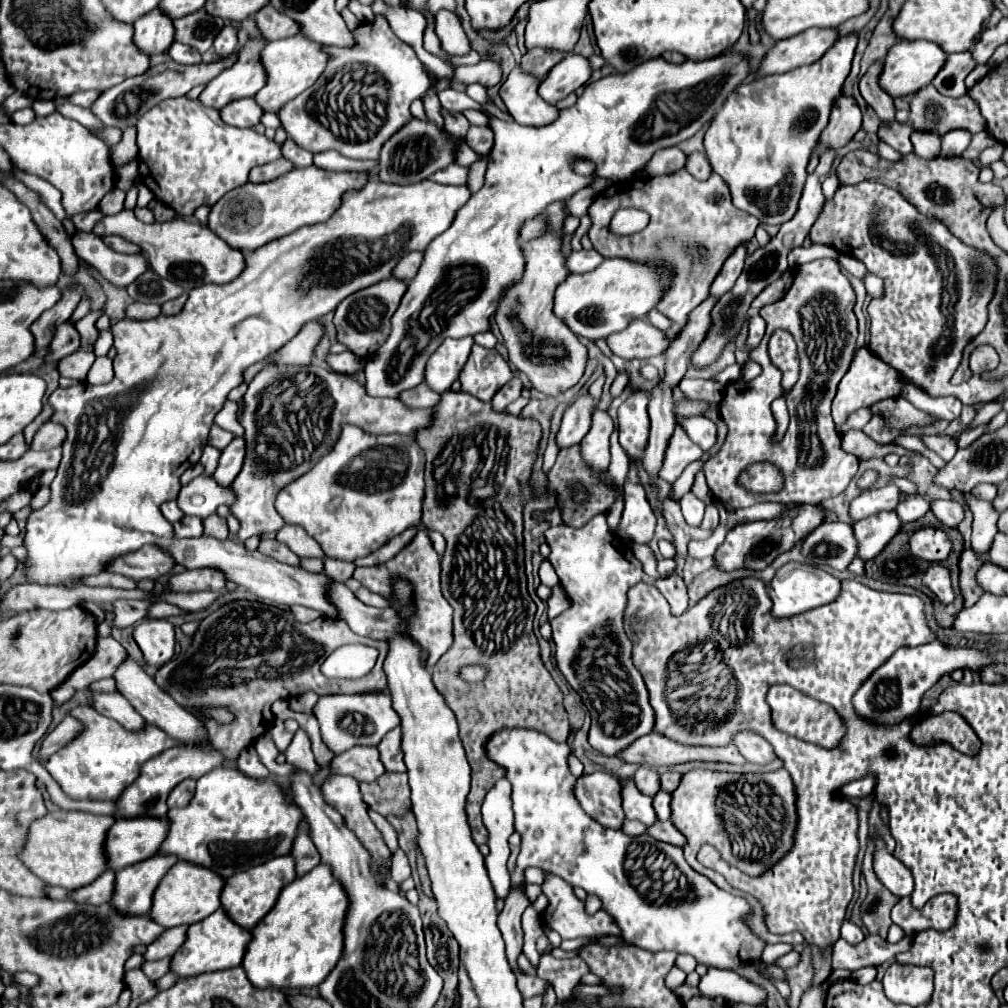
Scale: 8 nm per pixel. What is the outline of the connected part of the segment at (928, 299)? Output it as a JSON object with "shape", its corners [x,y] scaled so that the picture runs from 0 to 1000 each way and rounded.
{"shape":[[[860,179],[860,181],[852,181],[852,183],[846,183],[846,185],[832,185],[830,190],[826,192],[824,198],[820,198],[814,206],[814,212],[811,214],[809,222],[805,224],[805,230],[803,230],[803,236],[805,236],[805,242],[820,242],[824,246],[828,246],[832,252],[838,252],[838,254],[846,254],[850,258],[854,258],[860,268],[868,270],[872,276],[876,276],[876,294],[868,300],[862,300],[862,317],[864,317],[864,349],[868,353],[872,353],[876,359],[880,359],[882,363],[886,363],[888,367],[892,367],[898,375],[906,377],[908,381],[912,381],[920,391],[924,393],[938,393],[938,391],[943,391],[941,385],[947,385],[941,381],[945,369],[949,367],[953,355],[955,355],[955,347],[957,343],[977,325],[979,321],[979,302],[981,298],[985,296],[985,290],[987,290],[987,258],[985,256],[979,256],[979,252],[971,252],[971,248],[951,240],[951,236],[947,236],[936,222],[928,220],[928,216],[920,216],[918,212],[914,212],[912,208],[908,208],[908,204],[904,204],[890,188],[884,188],[872,181],[866,181],[866,179]]]}

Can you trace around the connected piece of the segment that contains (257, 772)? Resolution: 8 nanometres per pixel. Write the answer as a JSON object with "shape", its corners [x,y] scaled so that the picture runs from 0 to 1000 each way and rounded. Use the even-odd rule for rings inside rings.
{"shape":[[[245,740],[243,744],[239,744],[239,748],[235,752],[235,762],[255,774],[263,774],[267,770],[267,764],[259,758],[259,754],[253,746],[253,740]]]}

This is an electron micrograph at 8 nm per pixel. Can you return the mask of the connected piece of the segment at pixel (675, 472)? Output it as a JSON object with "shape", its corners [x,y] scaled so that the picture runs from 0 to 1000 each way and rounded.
{"shape":[[[674,421],[670,425],[670,431],[664,438],[664,444],[662,444],[662,450],[660,450],[660,456],[658,456],[658,466],[654,468],[654,474],[656,476],[662,476],[662,478],[670,478],[676,468],[682,464],[682,460],[693,456],[697,452],[697,446],[693,442],[689,442],[682,431],[678,431],[678,427],[674,427]]]}

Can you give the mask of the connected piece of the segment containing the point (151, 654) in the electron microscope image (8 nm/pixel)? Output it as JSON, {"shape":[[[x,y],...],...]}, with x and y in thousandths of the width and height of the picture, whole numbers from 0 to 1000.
{"shape":[[[144,615],[134,621],[132,633],[150,661],[166,659],[174,649],[174,623],[166,615]]]}

